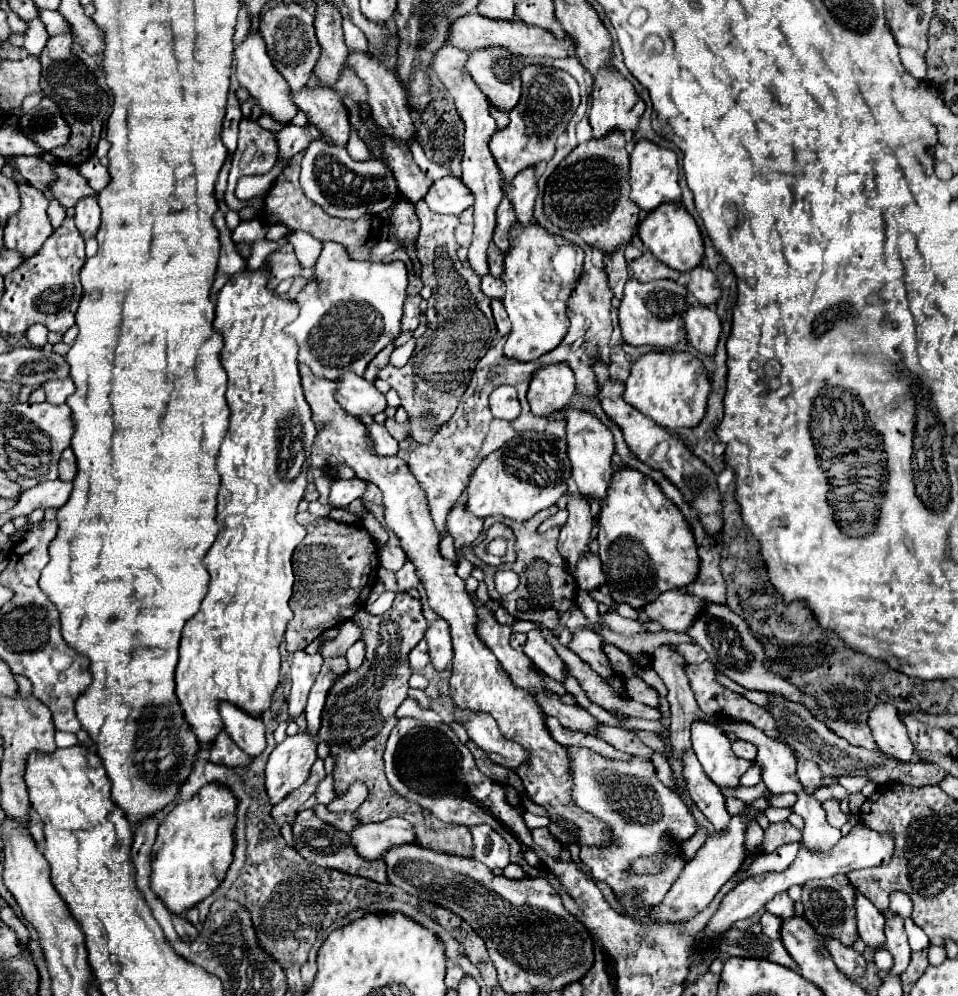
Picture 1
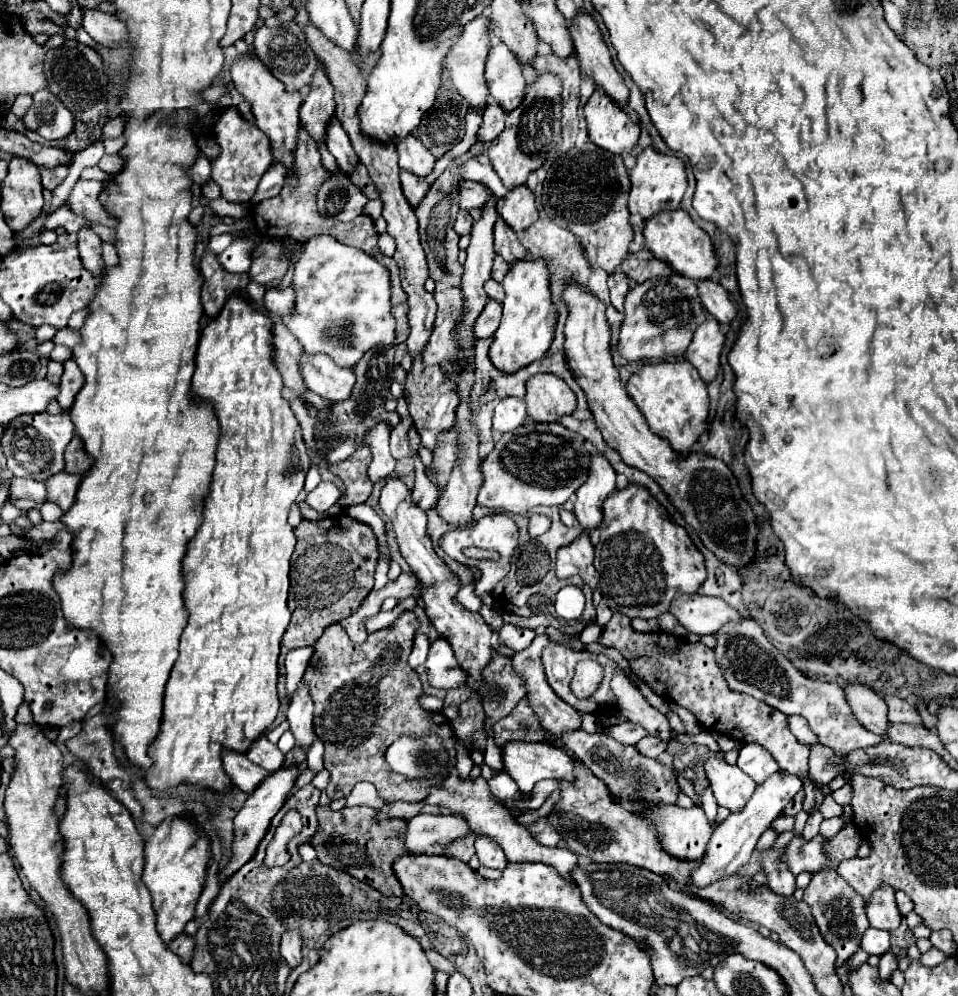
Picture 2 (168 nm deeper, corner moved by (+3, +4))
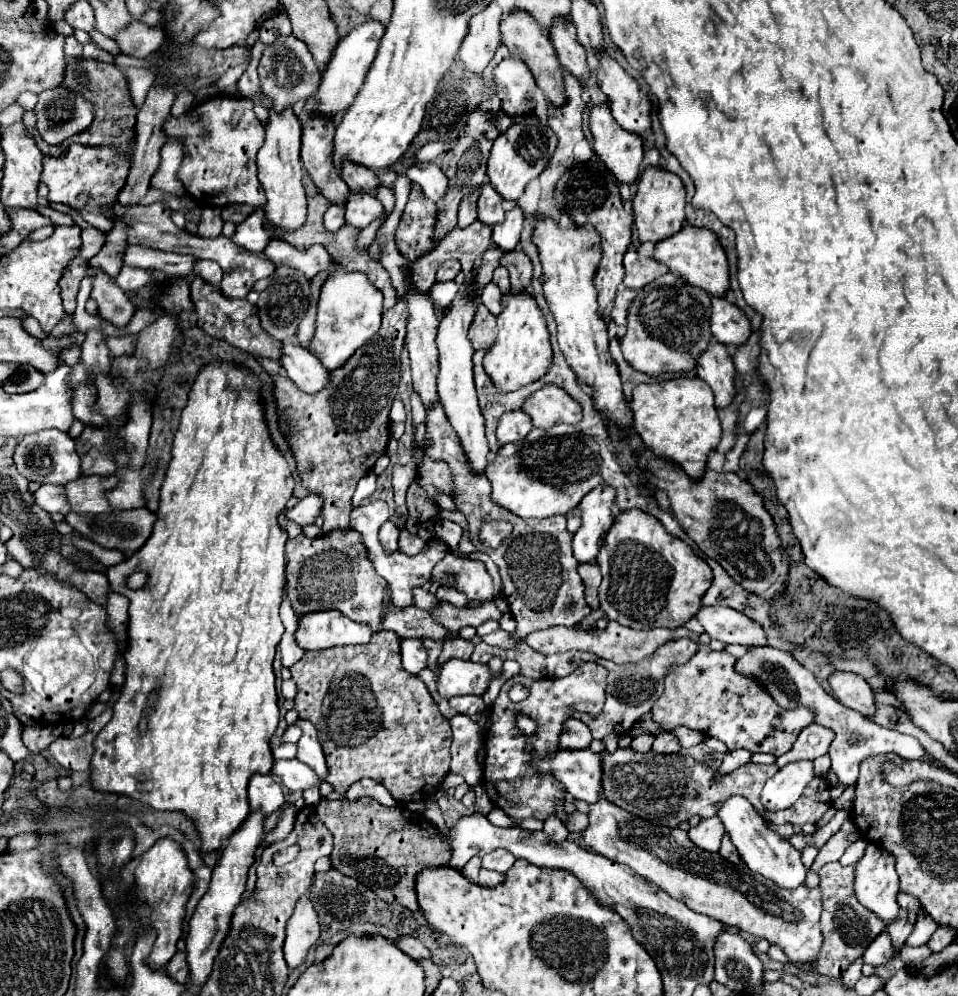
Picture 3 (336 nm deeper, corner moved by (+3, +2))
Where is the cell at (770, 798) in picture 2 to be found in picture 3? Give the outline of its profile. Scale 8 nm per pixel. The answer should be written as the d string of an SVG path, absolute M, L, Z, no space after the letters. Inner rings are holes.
M797 760L785 764L775 776L771 776L763 788L761 802L767 810L783 810L797 802L805 786L813 780L813 762Z

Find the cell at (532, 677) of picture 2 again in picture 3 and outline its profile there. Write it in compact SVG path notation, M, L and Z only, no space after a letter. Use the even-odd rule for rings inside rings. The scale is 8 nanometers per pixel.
M569 718L569 722L565 722L565 732L561 734L561 748L563 750L585 750L589 748L593 736L589 734L589 728L577 720L577 718Z

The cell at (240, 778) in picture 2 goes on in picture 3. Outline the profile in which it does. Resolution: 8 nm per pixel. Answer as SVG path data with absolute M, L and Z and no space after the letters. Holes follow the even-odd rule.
M271 774L253 776L249 780L249 804L251 810L261 810L261 814L269 818L285 804L285 794L281 784L277 784Z

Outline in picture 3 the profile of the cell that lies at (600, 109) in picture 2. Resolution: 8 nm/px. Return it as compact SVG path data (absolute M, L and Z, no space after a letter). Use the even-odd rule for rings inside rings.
M599 104L591 110L591 134L595 154L605 162L609 172L621 184L633 184L639 176L639 164L643 160L643 138L623 130L607 104Z

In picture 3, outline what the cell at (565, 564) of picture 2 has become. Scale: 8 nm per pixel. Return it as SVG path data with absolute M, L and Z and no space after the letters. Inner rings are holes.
M595 562L585 564L585 566L579 566L579 576L583 578L583 584L585 584L585 598L587 598L589 608L591 608L591 610L597 610L597 608L599 608L597 590L599 590L599 584L601 584L599 566L597 566Z

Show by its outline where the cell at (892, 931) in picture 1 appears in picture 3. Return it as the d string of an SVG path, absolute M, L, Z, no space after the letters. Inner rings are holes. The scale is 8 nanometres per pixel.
M869 842L865 856L855 864L855 896L875 912L885 924L893 922L899 912L895 900L899 892L899 878L893 856L877 842Z

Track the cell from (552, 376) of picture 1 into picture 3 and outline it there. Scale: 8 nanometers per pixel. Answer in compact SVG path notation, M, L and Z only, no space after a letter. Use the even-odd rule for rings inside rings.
M545 384L521 408L531 416L535 428L551 428L559 422L577 424L583 418L581 406L555 384Z

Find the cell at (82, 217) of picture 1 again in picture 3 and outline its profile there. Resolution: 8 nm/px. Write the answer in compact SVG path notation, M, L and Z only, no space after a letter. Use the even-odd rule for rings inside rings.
M95 270L91 298L97 302L99 314L115 328L125 328L135 314L135 306L125 296L125 292L107 274L99 270Z

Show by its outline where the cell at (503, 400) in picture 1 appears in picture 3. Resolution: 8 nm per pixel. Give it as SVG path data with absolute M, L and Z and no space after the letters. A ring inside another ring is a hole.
M513 410L501 416L499 424L497 424L497 438L501 444L509 444L509 442L517 442L521 438L525 438L531 432L533 424L531 418L523 412L523 410Z

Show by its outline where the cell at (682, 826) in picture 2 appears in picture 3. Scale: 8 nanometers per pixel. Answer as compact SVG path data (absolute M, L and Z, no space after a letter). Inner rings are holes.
M713 816L713 818L707 818L707 820L701 820L699 826L691 828L689 832L689 838L703 850L707 852L719 852L721 848L721 838L725 834L725 826L721 822L721 818Z

